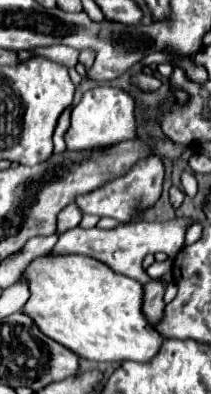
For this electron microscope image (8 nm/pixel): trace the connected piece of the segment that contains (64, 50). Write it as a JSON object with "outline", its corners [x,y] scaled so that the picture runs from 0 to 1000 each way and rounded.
{"outline":[[[322,117],[190,119],[147,129],[171,142],[218,142],[218,147],[237,147],[237,152],[256,152],[256,157],[284,157],[284,162],[322,168],[322,173],[360,168],[370,137],[379,137],[370,127],[341,127],[341,122],[322,122]]]}

